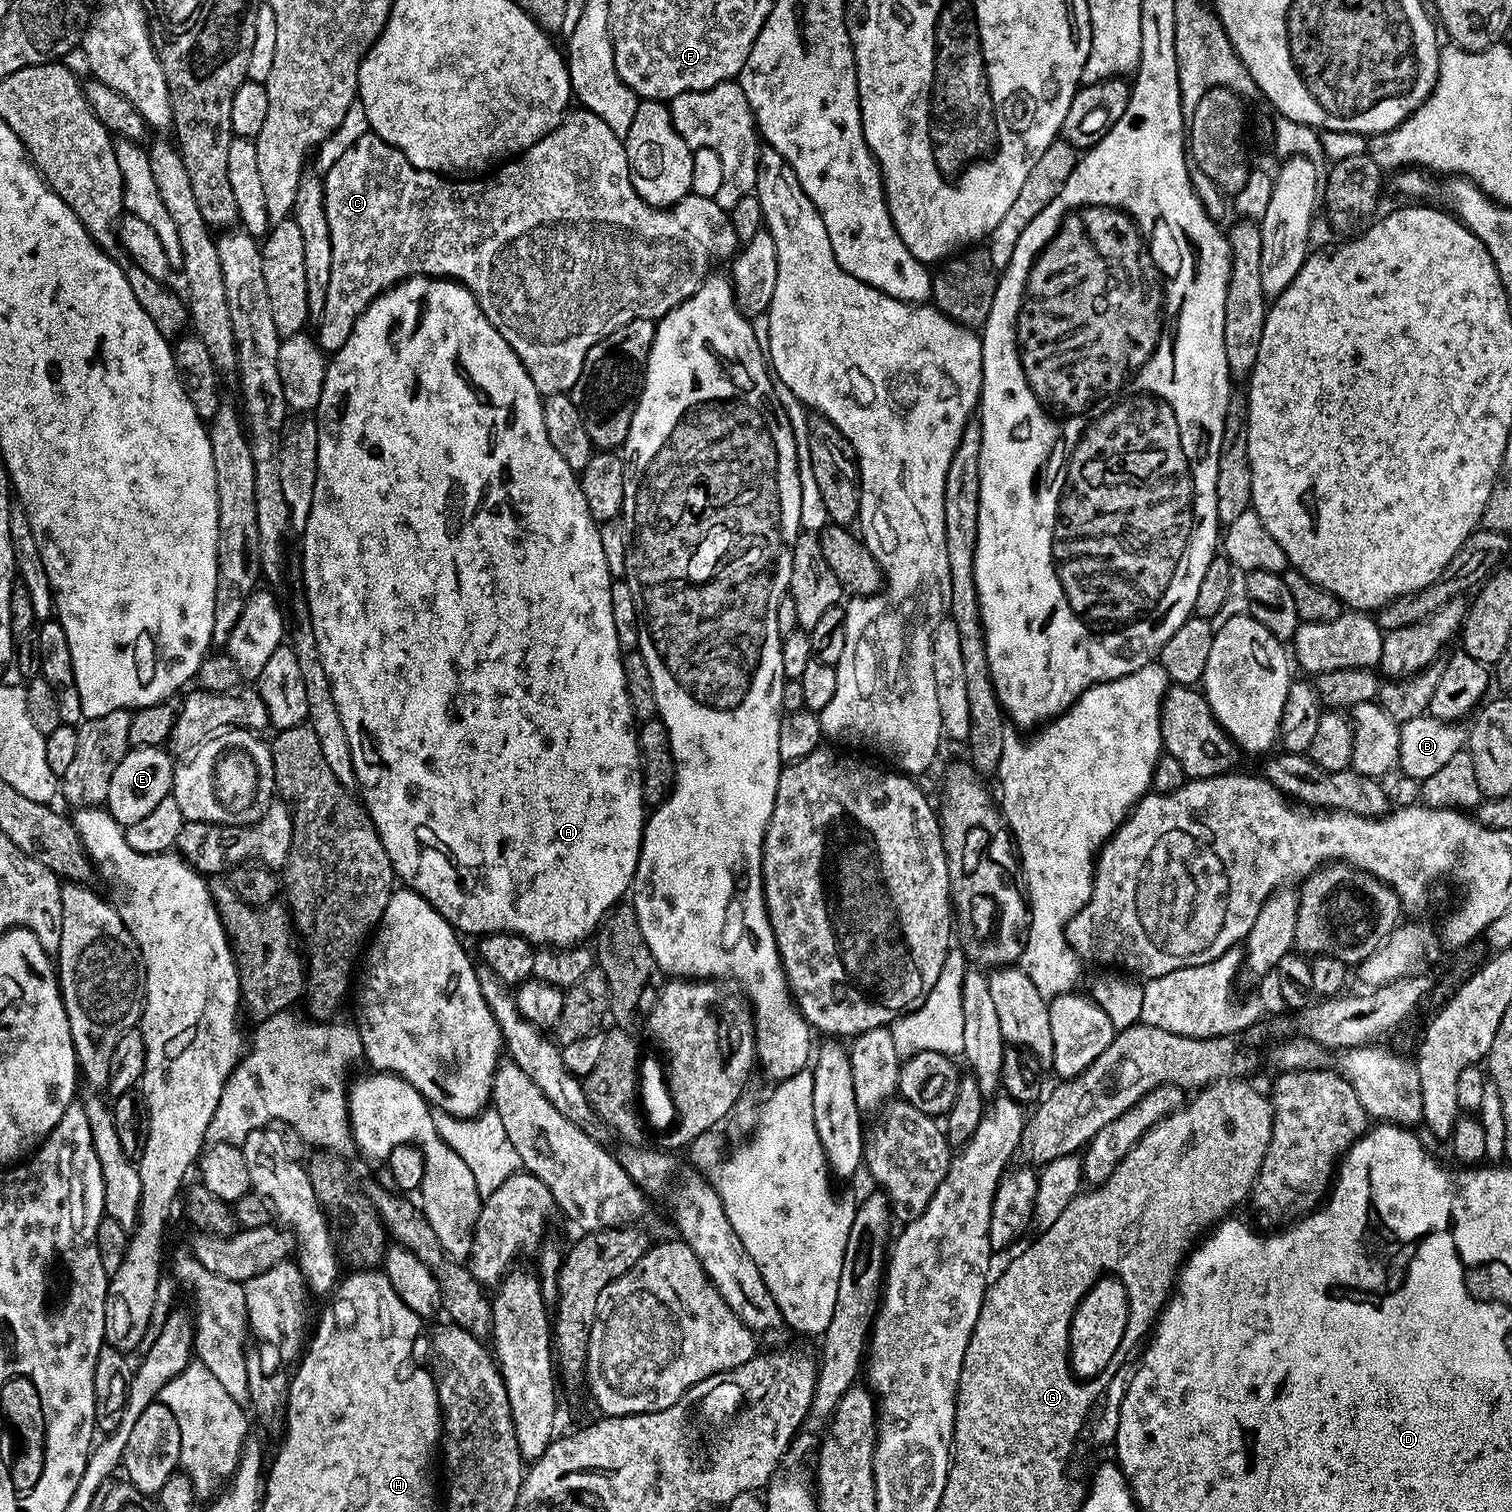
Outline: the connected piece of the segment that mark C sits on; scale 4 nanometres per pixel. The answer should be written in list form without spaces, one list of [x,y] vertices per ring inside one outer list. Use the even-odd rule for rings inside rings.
[[[587,110],[569,111],[568,115],[564,117],[564,121],[558,126],[558,130],[554,130],[546,138],[542,138],[542,142],[538,142],[532,147],[529,152],[525,152],[522,156],[509,159],[503,166],[497,167],[496,173],[493,176],[485,175],[483,178],[445,178],[443,175],[435,172],[423,172],[413,166],[406,158],[406,154],[402,154],[394,146],[388,144],[381,136],[375,134],[367,134],[360,141],[357,142],[353,148],[348,148],[336,160],[336,165],[328,172],[328,177],[323,177],[322,183],[324,186],[324,205],[326,206],[326,214],[330,222],[330,234],[332,235],[332,249],[334,250],[334,262],[332,268],[390,268],[390,278],[402,278],[404,281],[411,280],[413,276],[426,276],[429,278],[439,278],[441,280],[455,280],[456,283],[464,285],[469,288],[474,295],[476,301],[480,303],[480,308],[486,314],[486,318],[494,325],[503,336],[506,337],[509,344],[516,349],[520,354],[520,359],[524,361],[524,365],[528,367],[528,373],[532,375],[532,380],[540,380],[540,385],[537,386],[539,391],[544,388],[541,397],[547,398],[549,396],[562,396],[571,393],[572,387],[576,383],[581,383],[582,377],[586,372],[586,365],[589,363],[592,352],[598,345],[600,345],[607,336],[614,334],[618,330],[622,330],[626,326],[630,326],[630,322],[635,320],[654,320],[661,321],[664,317],[669,316],[672,311],[678,306],[682,306],[690,298],[694,298],[694,294],[698,294],[698,290],[704,285],[705,280],[713,275],[714,268],[712,263],[715,260],[728,260],[731,261],[737,255],[738,249],[741,247],[742,239],[736,233],[736,228],[732,225],[733,217],[729,213],[723,212],[719,203],[715,199],[707,200],[704,196],[693,194],[688,196],[681,204],[677,204],[674,208],[652,208],[647,204],[642,197],[634,190],[632,185],[632,175],[630,174],[630,162],[628,161],[628,150],[625,141],[618,134],[614,134],[614,130],[610,130],[610,126],[606,126],[606,122],[602,122],[602,118],[598,118],[598,114],[589,112]],[[540,236],[540,268],[536,268],[536,238]]]

